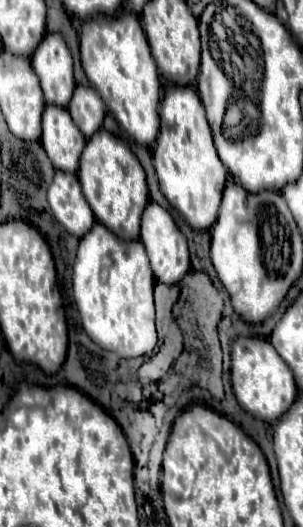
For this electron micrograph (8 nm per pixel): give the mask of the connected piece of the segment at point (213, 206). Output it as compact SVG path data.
M170 85L164 91L164 99L160 101L160 133L156 137L156 149L152 155L160 189L168 203L178 209L190 227L208 229L216 221L228 173L214 149L214 139L202 109L202 101L198 101L192 87Z

